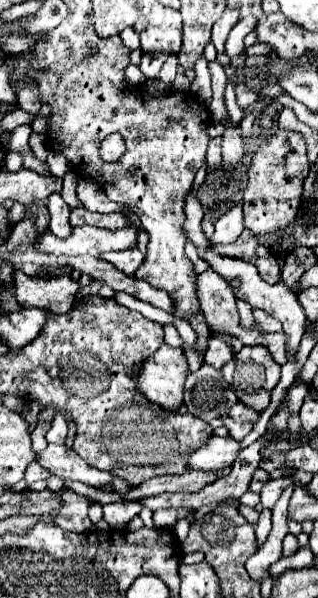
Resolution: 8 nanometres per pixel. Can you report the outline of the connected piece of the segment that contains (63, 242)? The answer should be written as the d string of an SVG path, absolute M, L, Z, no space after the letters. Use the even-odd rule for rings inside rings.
M73 227L69 237L55 237L53 233L43 233L35 241L35 249L41 253L53 253L53 255L93 255L99 257L107 251L125 251L131 249L137 241L137 231L133 227L127 229L99 229L99 227Z

